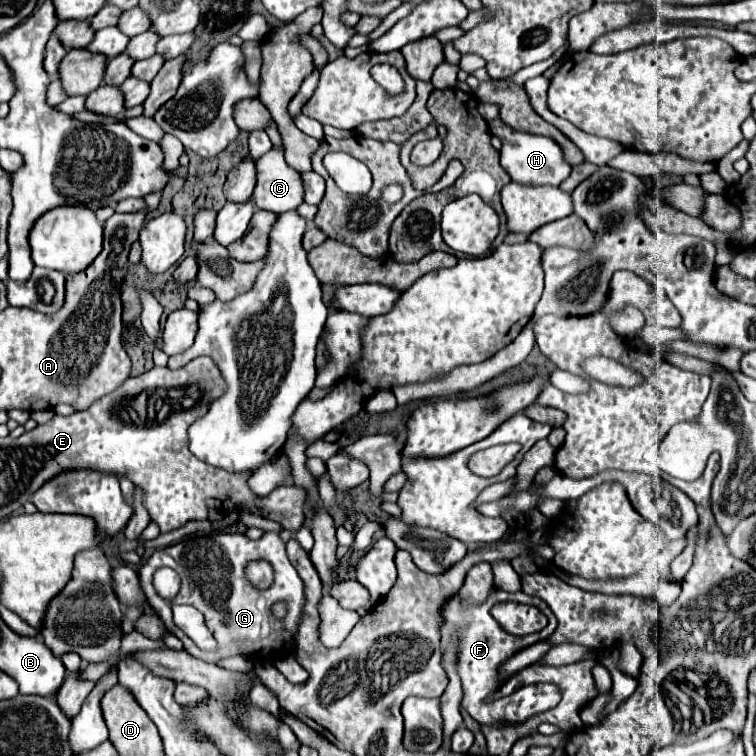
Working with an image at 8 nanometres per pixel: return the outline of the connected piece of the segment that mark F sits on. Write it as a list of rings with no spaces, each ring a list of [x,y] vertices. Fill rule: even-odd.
[[[492,588],[488,598],[482,602],[482,604],[476,604],[476,606],[468,606],[462,602],[460,594],[454,594],[450,596],[444,604],[442,604],[442,626],[440,626],[440,648],[442,648],[442,654],[452,646],[452,644],[458,644],[458,654],[456,654],[456,672],[462,680],[462,688],[464,688],[464,700],[462,700],[462,706],[470,712],[470,715],[481,725],[494,726],[496,724],[504,724],[504,722],[512,722],[520,724],[520,722],[526,722],[528,718],[540,714],[540,712],[546,712],[550,708],[554,708],[560,698],[562,698],[562,692],[558,686],[554,684],[534,684],[534,686],[524,686],[516,692],[512,692],[510,696],[502,696],[502,698],[494,698],[490,700],[490,696],[496,692],[496,688],[500,686],[500,668],[506,660],[510,660],[512,656],[516,656],[520,650],[548,638],[558,622],[556,622],[556,616],[552,614],[552,610],[548,608],[548,604],[540,598],[534,598],[534,596],[528,596],[524,592],[504,592],[500,588]],[[513,601],[520,604],[538,606],[546,616],[548,616],[548,626],[532,636],[524,636],[524,638],[516,638],[516,636],[508,636],[498,624],[496,620],[490,616],[490,608],[492,604],[496,602]]]

